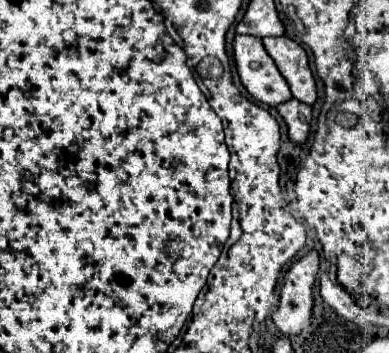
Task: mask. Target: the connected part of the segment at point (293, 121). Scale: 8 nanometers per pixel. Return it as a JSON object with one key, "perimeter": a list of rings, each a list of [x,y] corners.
{"perimeter":[[[291,98],[279,106],[275,106],[277,112],[283,116],[287,124],[289,140],[295,144],[303,144],[309,134],[309,122],[311,122],[311,106]]]}

